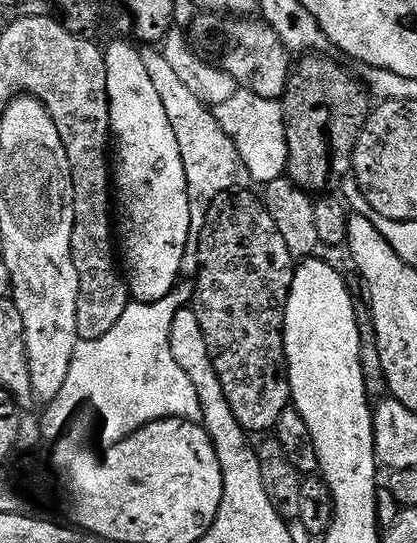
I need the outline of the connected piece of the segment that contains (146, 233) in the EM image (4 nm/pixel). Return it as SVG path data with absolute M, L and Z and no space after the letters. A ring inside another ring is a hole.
M115 41L106 46L103 62L107 72L113 138L113 213L117 218L117 249L132 298L148 305L157 299L165 299L165 295L181 281L181 259L189 243L191 226L185 163L181 163L177 134L169 124L169 115L165 115L161 95L153 88L153 79L149 79L142 52L123 41Z

